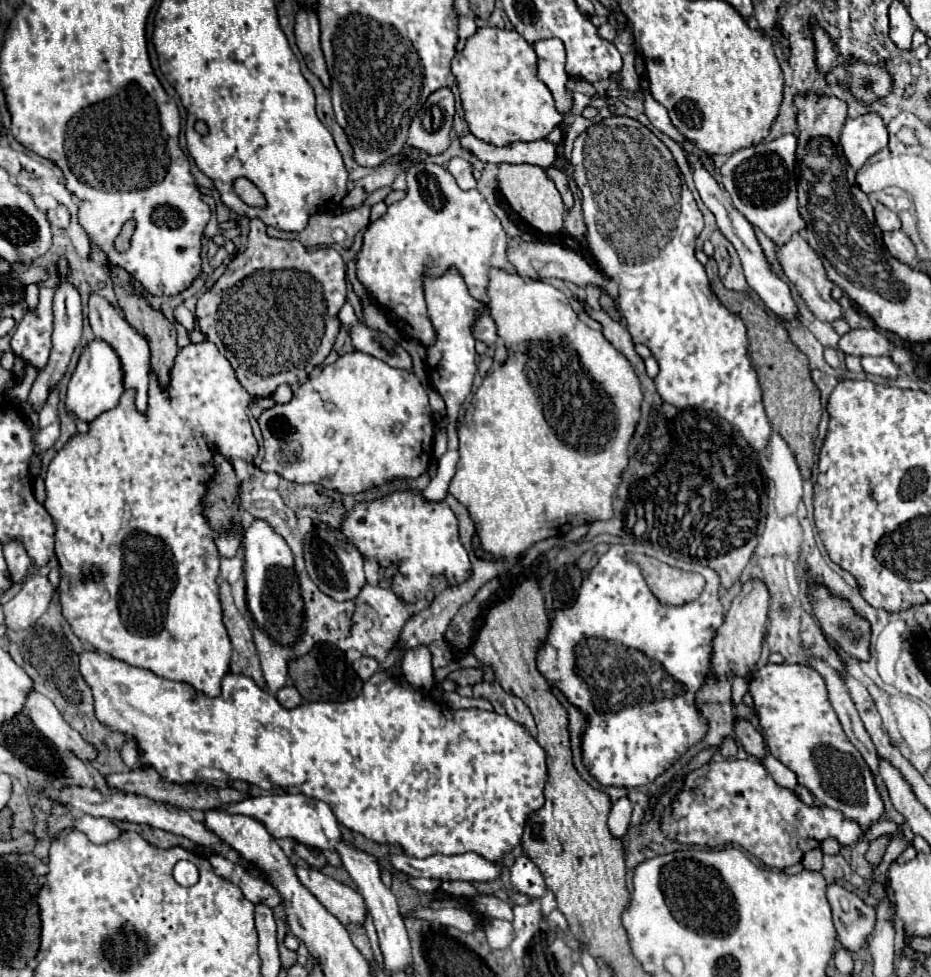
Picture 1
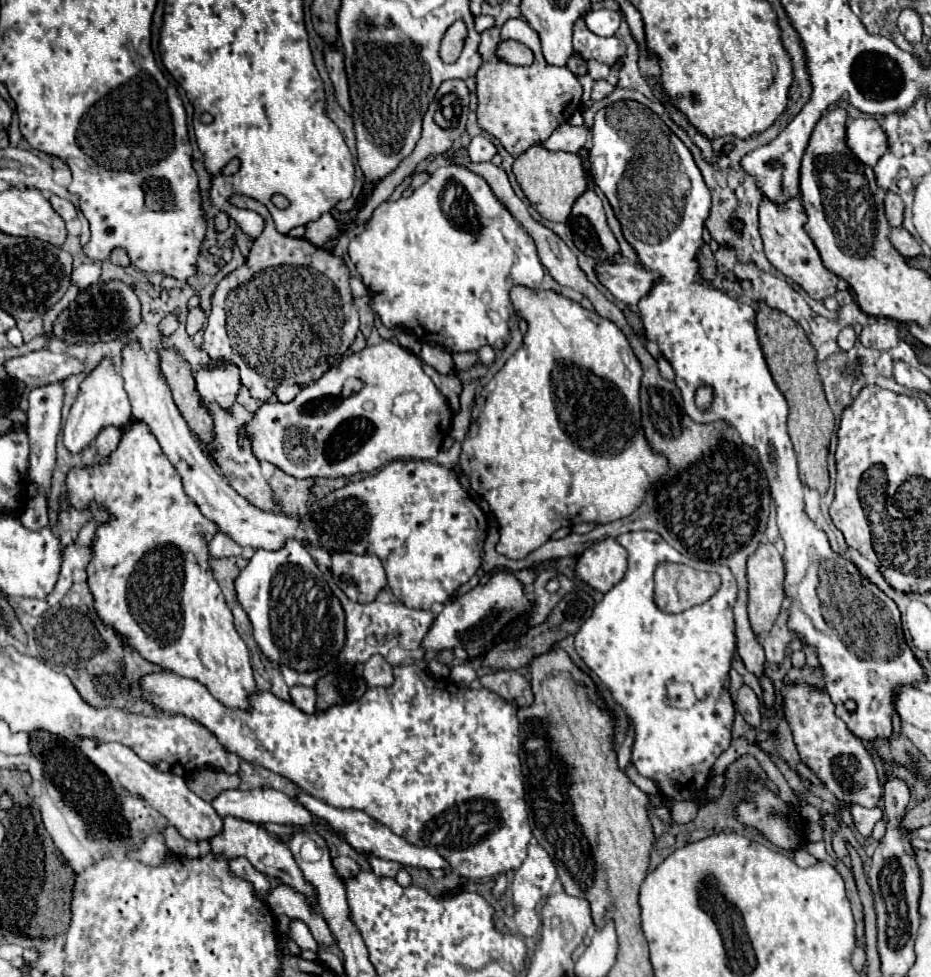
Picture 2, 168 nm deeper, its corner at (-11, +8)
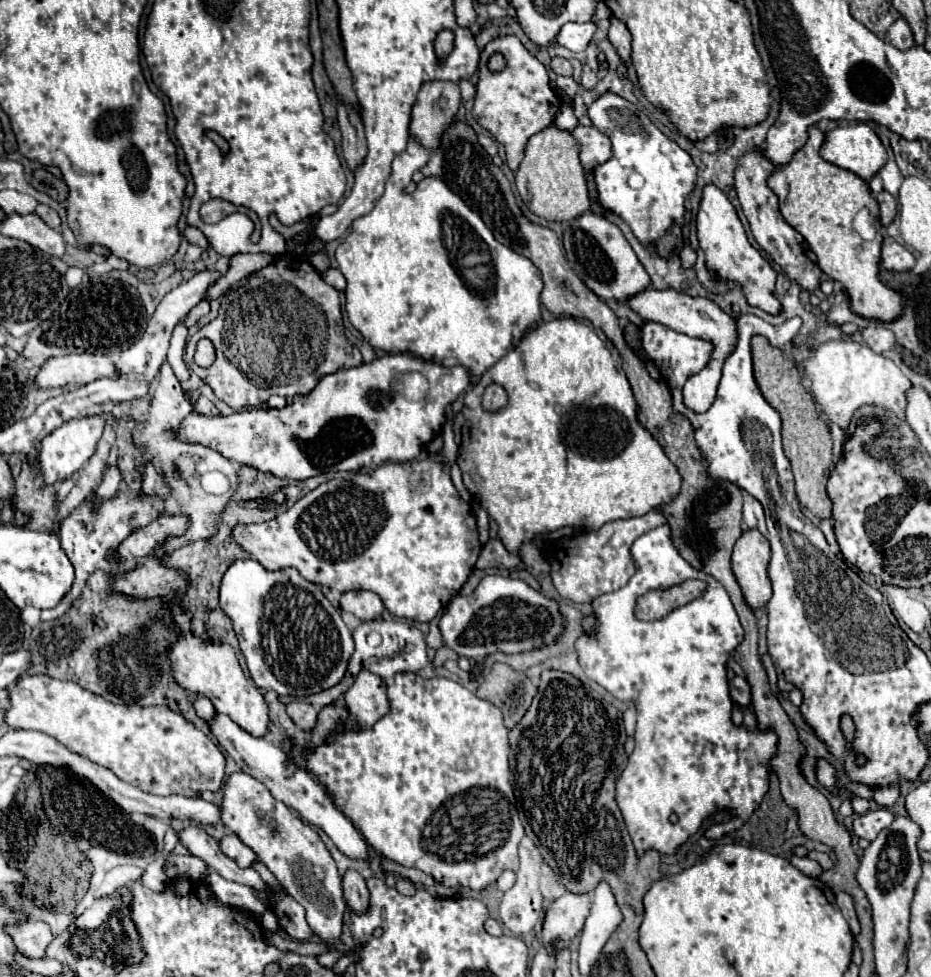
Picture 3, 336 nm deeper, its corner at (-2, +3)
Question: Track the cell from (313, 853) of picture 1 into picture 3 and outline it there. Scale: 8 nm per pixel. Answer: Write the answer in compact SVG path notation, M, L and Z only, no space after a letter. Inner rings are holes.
M348 871L342 879L344 883L344 899L350 907L350 911L354 913L366 913L368 905L370 905L370 891L366 887L366 881L360 873L356 871Z

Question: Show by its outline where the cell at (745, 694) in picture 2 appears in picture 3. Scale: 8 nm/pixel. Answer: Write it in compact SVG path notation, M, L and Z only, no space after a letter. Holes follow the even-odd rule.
M734 677L730 681L730 697L738 705L748 705L750 703L750 685L746 683L744 677Z

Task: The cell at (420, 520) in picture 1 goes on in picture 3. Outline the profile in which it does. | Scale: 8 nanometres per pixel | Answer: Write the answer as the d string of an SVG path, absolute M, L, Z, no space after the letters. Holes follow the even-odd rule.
M430 459L406 461L406 465L384 463L374 469L374 473L358 471L346 479L336 477L322 483L296 501L292 509L266 523L234 527L234 539L238 539L238 545L268 571L294 567L306 581L338 589L340 593L358 589L374 591L392 615L416 623L428 623L438 615L438 611L468 581L480 555L472 509L460 499L444 465Z

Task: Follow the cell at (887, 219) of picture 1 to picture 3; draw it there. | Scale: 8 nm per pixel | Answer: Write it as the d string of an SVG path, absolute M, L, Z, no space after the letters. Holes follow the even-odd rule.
M880 191L876 195L876 201L880 205L880 223L888 227L896 215L896 199L888 191Z

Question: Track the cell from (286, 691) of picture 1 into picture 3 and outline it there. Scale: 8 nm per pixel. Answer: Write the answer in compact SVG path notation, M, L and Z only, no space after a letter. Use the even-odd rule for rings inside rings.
M294 701L290 703L288 707L288 715L290 719L294 721L294 725L302 731L310 731L314 725L316 725L316 717L318 717L318 711L308 705L308 703L302 703L302 701Z

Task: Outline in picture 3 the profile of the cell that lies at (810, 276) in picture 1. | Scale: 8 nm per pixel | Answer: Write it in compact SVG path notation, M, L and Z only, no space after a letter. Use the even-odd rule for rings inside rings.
M758 147L744 153L738 159L738 165L734 171L734 189L738 195L740 207L748 219L750 231L756 243L760 245L760 249L764 249L774 259L774 263L786 271L786 275L792 281L796 281L800 287L812 293L814 289L820 287L820 267L816 263L816 255L806 243L806 239L782 217L778 209L778 197L774 195L774 191L770 191L770 187L766 187L766 179L770 177L770 171L774 171L774 165L770 159L764 157L764 151Z

